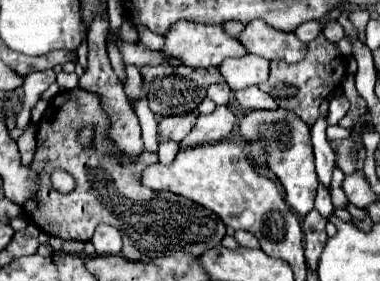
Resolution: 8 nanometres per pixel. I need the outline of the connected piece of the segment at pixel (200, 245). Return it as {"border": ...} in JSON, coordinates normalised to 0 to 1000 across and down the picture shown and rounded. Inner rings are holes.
{"border":[[[203,306],[192,320],[155,327],[150,342],[139,342],[129,356],[129,384],[118,391],[118,413],[97,441],[97,534],[92,534],[92,562],[82,577],[82,605],[97,619],[97,648],[103,648],[103,683],[92,698],[97,705],[97,747],[87,747],[87,712],[76,712],[71,733],[61,733],[66,776],[129,840],[150,840],[166,854],[213,854],[213,861],[229,861],[245,840],[250,804],[266,790],[303,804],[324,847],[318,904],[339,925],[371,925],[371,932],[392,932],[392,925],[418,918],[418,911],[445,911],[455,897],[492,897],[492,904],[524,911],[539,890],[576,875],[587,840],[592,840],[592,797],[587,797],[587,783],[576,783],[576,769],[566,754],[555,754],[555,747],[545,747],[545,740],[534,740],[534,733],[524,733],[524,726],[513,726],[482,698],[466,698],[450,683],[408,683],[408,676],[366,655],[366,619],[376,612],[376,591],[413,577],[413,548],[376,534],[366,555],[355,555],[361,577],[324,577],[292,534],[282,541],[266,520],[261,520],[261,534],[218,534],[208,520],[203,463],[213,463],[224,441],[245,441],[250,448],[250,491],[255,491],[261,477],[271,477],[282,434],[287,434],[287,420],[266,377],[266,342],[255,327],[218,320]],[[150,598],[182,612],[197,633],[197,676],[192,683],[166,690],[134,662],[134,648],[124,633]]]}

